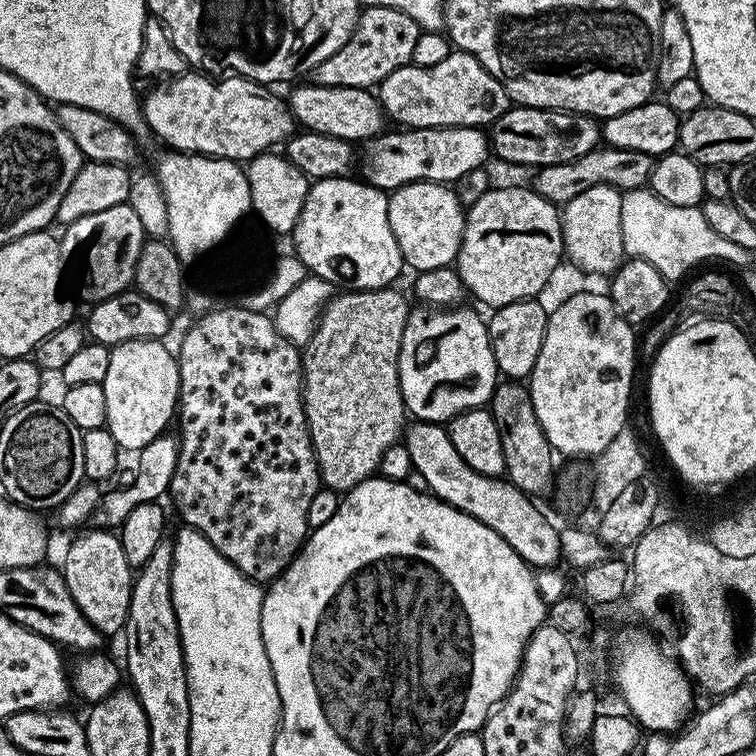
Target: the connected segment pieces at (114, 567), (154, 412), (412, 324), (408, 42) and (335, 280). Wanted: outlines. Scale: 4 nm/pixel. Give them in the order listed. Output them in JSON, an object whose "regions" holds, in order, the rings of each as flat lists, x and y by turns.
{"regions":[[[112,530,81,531,76,541,64,556,62,573,70,594,78,609,85,615,86,622,96,627,108,638,116,632,123,633,124,623,130,610,134,569,126,562,119,535]],[[131,340,122,342,112,348,110,367,106,369,104,393,106,394,106,418,110,434,114,434,114,442,125,453,139,453,154,438,165,435,168,423,173,423,178,412,180,398,180,365,177,357,167,348,167,343,159,340]],[[416,306,409,311,406,330,402,330,402,346,398,358,400,389,405,409,412,412,417,421,429,424,444,424,458,414,471,408,485,407,491,401,492,392,498,383,498,373,494,362,494,350,490,346,488,325,485,317,479,316,469,306,454,308,434,308]],[[386,6,365,7,348,41,337,52,330,54,326,62,312,69,311,83,321,84,327,88,350,86,375,89,387,76,394,74,394,70,398,70,404,64,412,63,414,42,418,42,421,31,414,18,410,18,410,14,402,10]],[[335,176,317,180,309,187,296,229,290,234,290,240,296,243,294,255,311,275,326,278,333,286,366,292,387,288,397,283,400,271,406,268,390,230,389,193,363,179,352,179]]]}

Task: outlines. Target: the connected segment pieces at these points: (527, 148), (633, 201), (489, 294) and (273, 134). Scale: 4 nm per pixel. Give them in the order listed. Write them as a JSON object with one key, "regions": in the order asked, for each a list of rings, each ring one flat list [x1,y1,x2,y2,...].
{"regions":[[[510,106,502,118,495,120,490,126,490,148,500,160,508,164,529,164,532,170,546,166,554,166,562,162,574,162,574,158,582,158,582,154,590,154,590,150,601,147,602,124,597,117,583,116,581,112,562,112,555,108,525,108]],[[647,187,635,188,622,195,622,242,624,243,624,251,629,257,645,260,650,262,650,266,654,266,654,270,658,270,663,274,664,279,669,282,675,282,683,272,691,273,692,267,695,264,700,264,703,260,729,260,732,264,744,264,747,260,750,260,750,253,746,251,742,246,734,246,734,242,726,242,726,238,722,238,721,235,716,234,714,230,710,228,710,222,706,222,703,211,700,208,687,208,686,206,670,206,670,202,662,202,662,198,658,198]],[[493,186,489,188,486,194,482,194,482,198,478,198,478,202,474,202,474,206,470,206,466,210,466,215,464,217,464,237,460,243,460,253,456,255,454,267,456,271,459,272,465,289,467,289,471,295,473,292,482,303,489,304,489,309,495,310,502,306,506,306,510,302,536,298,550,274,553,273,554,266,558,266,564,255,564,225,562,223,561,209,557,207,557,205,551,204,549,200,539,196,531,187,499,188,499,186]],[[185,74,167,82,157,83,156,86,148,97,143,97,144,121,147,122,151,135,165,140,169,149,178,152,194,152,198,156,215,156,221,160,247,162,262,152,283,145,298,128,291,108,283,99,279,100,272,93,275,91,271,87,260,84,257,80,247,80,245,76,228,74,223,78,213,79,208,74]]]}

